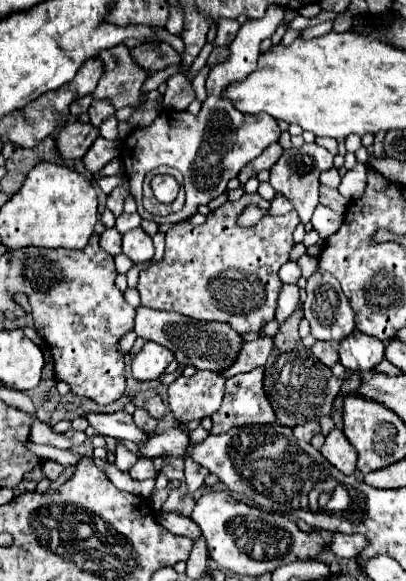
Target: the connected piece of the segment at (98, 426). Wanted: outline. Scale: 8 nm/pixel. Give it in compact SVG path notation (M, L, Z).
M122 410L120 412L112 412L112 414L88 412L86 420L102 436L124 438L124 440L130 440L130 442L142 442L148 436L140 428L136 428L134 422L132 422L132 416L122 412Z

